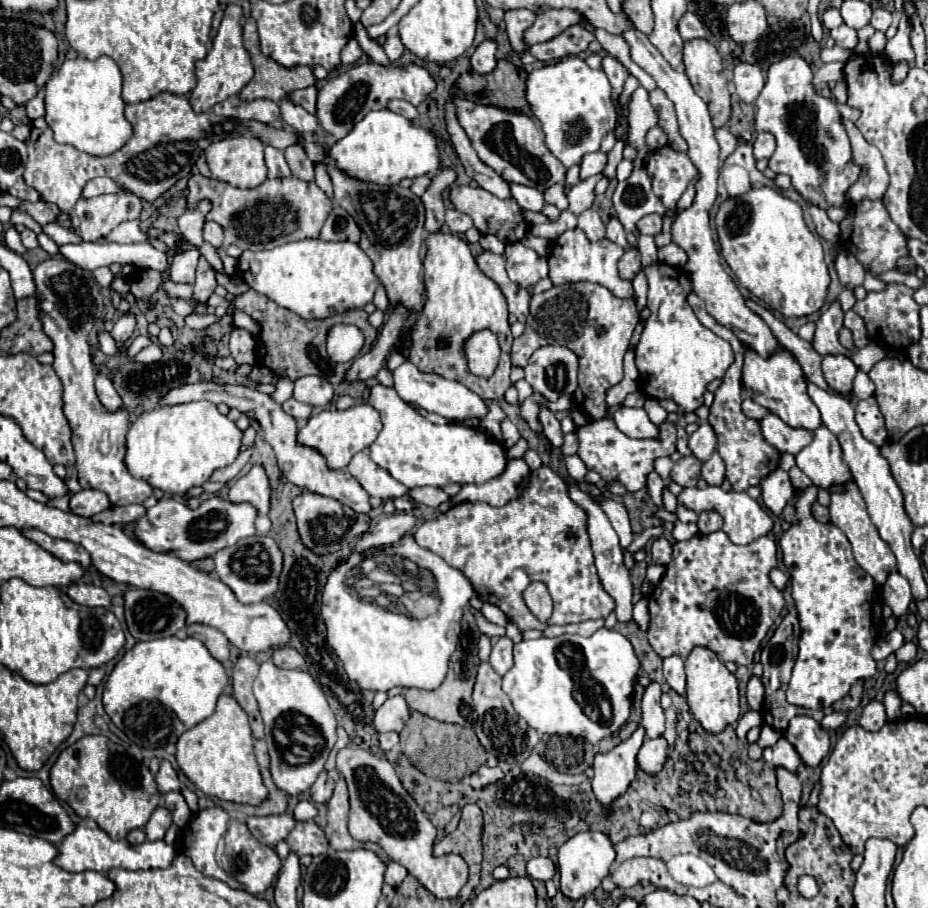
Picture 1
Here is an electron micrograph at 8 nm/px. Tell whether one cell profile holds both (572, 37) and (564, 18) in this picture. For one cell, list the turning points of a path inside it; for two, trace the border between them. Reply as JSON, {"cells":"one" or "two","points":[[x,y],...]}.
{"cells":"two","points":[[528,47],[548,42],[571,26],[584,24]]}

